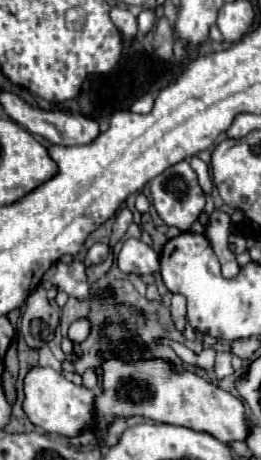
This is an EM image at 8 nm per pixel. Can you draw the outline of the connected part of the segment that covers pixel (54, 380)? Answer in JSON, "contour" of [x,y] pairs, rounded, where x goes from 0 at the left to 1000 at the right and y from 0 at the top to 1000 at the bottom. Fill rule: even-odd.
{"contour":[[[126,800],[96,822],[96,874],[88,891],[111,913],[165,930],[165,939],[203,939],[234,948],[303,948],[318,930],[349,926],[364,913],[364,852],[326,839],[287,839],[280,830],[249,826],[241,813],[211,809],[203,800]]]}

